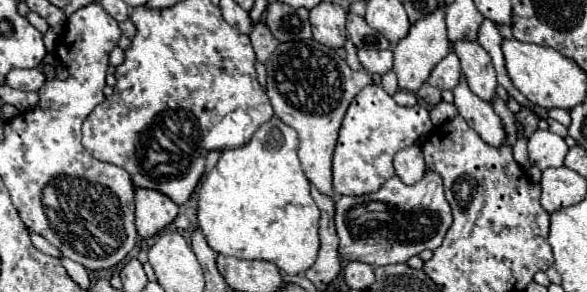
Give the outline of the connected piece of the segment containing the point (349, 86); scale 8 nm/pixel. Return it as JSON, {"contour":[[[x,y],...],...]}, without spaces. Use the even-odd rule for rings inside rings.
{"contour":[[[316,40],[282,42],[266,62],[268,70],[268,98],[274,114],[298,132],[298,158],[302,162],[306,178],[322,190],[322,194],[334,194],[332,186],[332,154],[338,140],[338,130],[346,114],[348,104],[368,84],[372,76],[366,70],[350,70],[344,58],[336,50],[322,46]]]}

